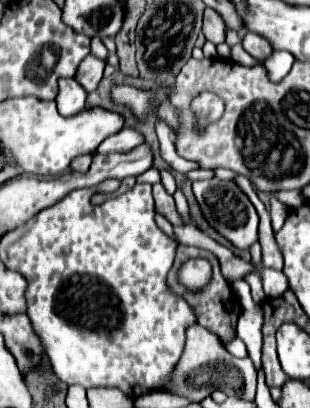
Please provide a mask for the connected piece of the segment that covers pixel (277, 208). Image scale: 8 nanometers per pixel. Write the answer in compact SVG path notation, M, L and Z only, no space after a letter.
M271 198L269 214L271 214L271 226L273 226L275 232L283 226L283 220L287 218L287 212L289 212L289 208L285 204L281 204L277 198Z

